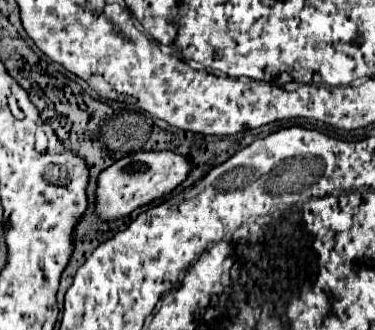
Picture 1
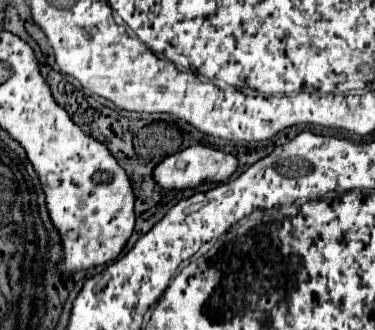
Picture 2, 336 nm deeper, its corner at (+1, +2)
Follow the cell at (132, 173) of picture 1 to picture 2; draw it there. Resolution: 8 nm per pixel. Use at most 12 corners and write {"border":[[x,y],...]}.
{"border":[[188,147],[166,157],[154,179],[164,189],[224,183],[238,167],[230,153]]}

